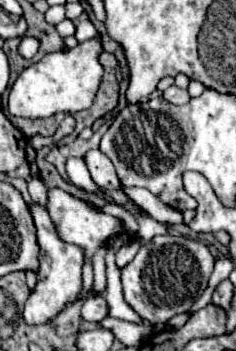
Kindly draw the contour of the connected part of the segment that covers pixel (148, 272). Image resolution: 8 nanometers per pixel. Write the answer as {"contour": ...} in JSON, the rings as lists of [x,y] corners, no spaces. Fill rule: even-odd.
{"contour":[[[155,236],[145,242],[133,262],[121,270],[123,298],[145,320],[153,324],[165,324],[173,316],[183,314],[207,288],[207,280],[213,272],[213,256],[209,248],[185,236]]]}

